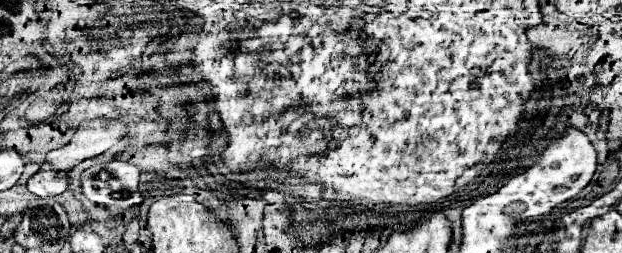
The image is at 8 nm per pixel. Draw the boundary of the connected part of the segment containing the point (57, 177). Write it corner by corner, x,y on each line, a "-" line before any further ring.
40,169
28,179
28,189
36,193
38,197
48,197
56,193
64,193
68,189
68,177
66,171
54,171
54,169

